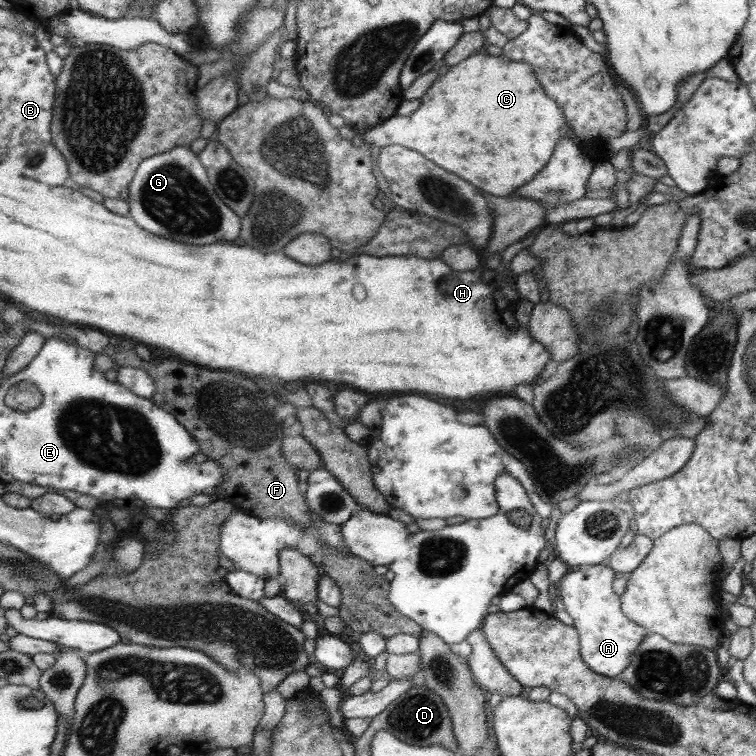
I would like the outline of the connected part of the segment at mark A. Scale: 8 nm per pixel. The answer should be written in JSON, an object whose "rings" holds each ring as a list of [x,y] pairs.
{"rings":[[[606,563],[569,569],[555,586],[555,598],[565,604],[578,631],[582,660],[594,673],[618,677],[628,668],[632,653],[638,648],[648,631],[632,622],[621,609],[621,600],[613,591],[615,570]]]}

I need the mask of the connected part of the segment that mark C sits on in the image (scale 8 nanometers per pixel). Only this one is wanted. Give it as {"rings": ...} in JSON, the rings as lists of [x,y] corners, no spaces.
{"rings":[[[481,51],[474,52],[434,80],[428,92],[420,98],[419,107],[410,116],[394,114],[361,134],[361,138],[370,147],[400,144],[420,152],[440,168],[458,174],[476,188],[494,196],[508,196],[514,188],[532,180],[550,160],[558,140],[571,133],[560,106],[546,96],[530,64]]]}

